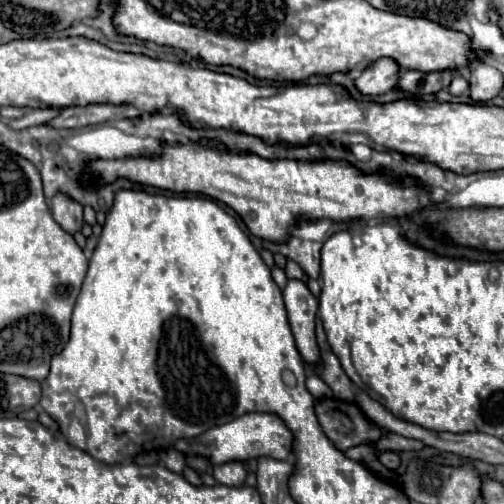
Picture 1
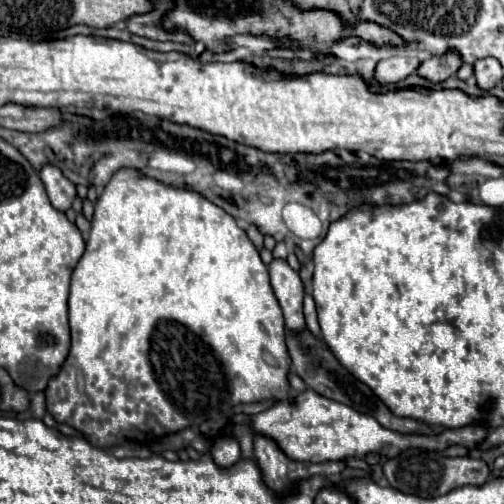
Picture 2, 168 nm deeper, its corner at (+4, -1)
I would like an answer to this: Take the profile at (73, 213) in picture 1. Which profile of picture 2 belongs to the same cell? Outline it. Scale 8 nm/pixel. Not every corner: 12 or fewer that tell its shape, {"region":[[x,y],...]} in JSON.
{"region":[[46,164],[40,178],[50,204],[70,210],[76,186],[56,166]]}

